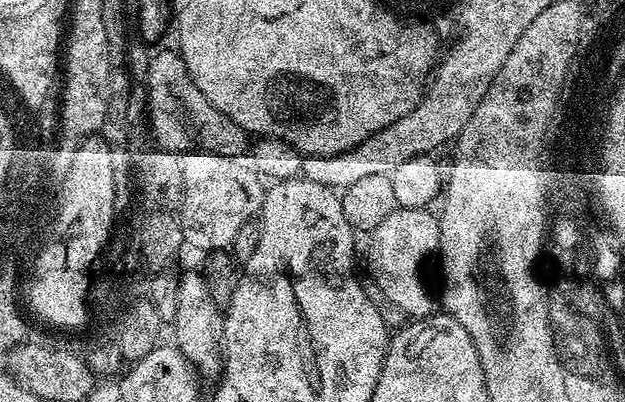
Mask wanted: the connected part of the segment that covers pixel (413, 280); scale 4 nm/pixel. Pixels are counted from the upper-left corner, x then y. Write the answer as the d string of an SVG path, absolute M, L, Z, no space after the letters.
M417 208L395 209L392 214L385 216L377 228L370 231L371 238L371 274L373 283L394 304L397 304L406 317L411 320L428 317L436 309L437 298L431 295L431 290L427 287L427 265L432 265L439 248L439 219L430 209L418 210Z

